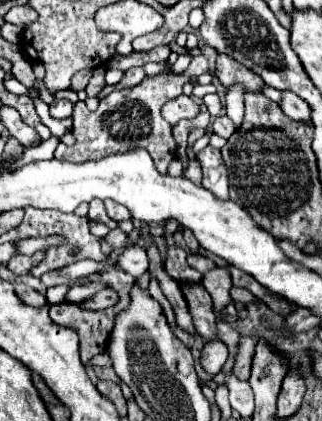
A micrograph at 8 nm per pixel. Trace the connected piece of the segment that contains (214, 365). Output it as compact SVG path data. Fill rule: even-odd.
M214 341L214 343L206 343L202 349L202 357L200 357L200 365L206 373L210 375L218 375L224 367L228 359L228 349L222 341Z

